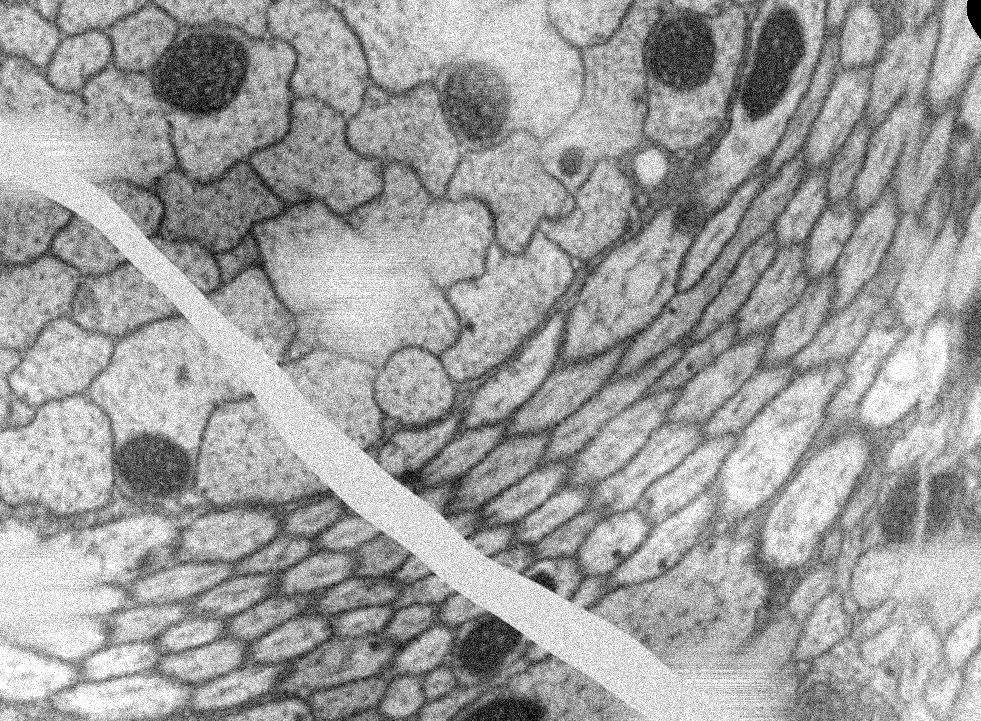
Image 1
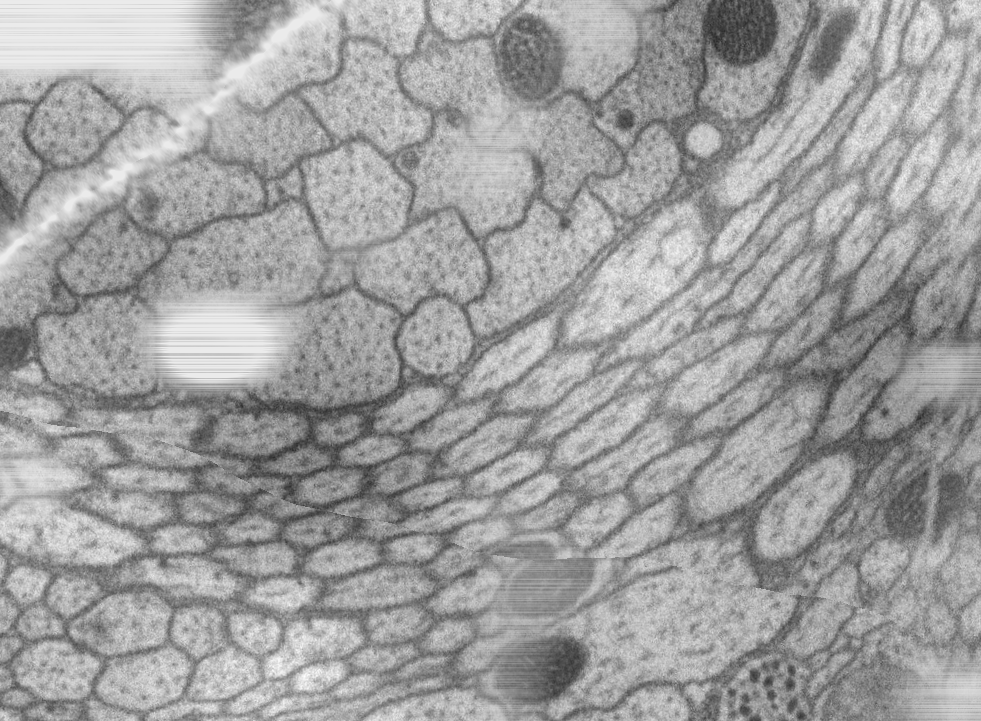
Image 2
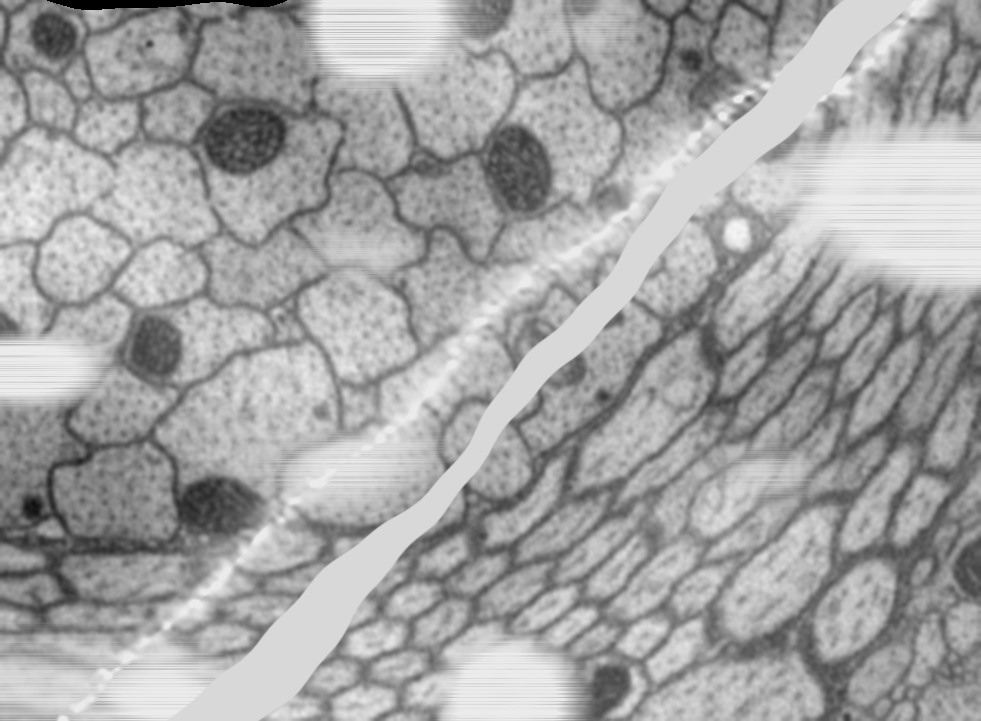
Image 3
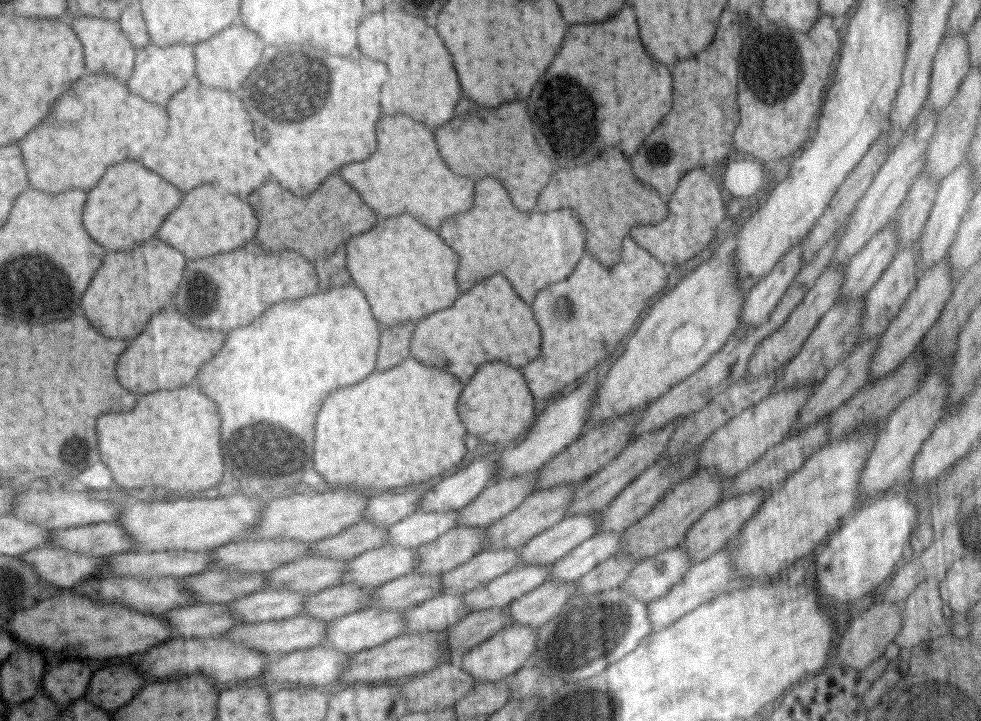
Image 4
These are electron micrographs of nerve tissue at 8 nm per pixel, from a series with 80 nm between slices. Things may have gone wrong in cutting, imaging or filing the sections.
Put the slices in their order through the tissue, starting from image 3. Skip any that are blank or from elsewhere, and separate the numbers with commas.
3, 4, 2, 1

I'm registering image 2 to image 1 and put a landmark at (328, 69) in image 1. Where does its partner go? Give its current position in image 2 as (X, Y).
(384, 4)

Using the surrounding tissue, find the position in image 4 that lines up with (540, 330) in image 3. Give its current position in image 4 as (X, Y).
(564, 300)

